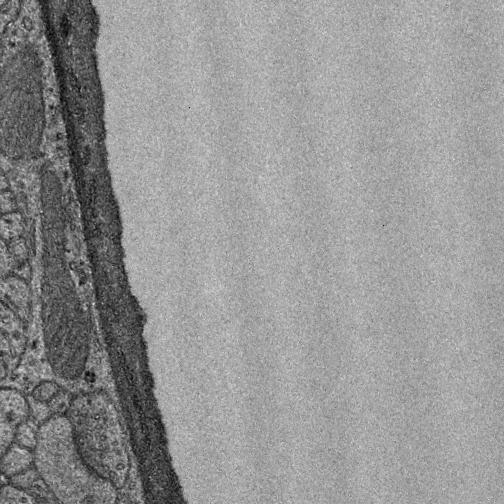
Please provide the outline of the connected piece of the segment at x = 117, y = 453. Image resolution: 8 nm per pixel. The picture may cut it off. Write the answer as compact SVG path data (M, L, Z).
M104 393L78 395L73 397L65 415L73 425L75 443L84 463L120 490L127 478L129 458L126 452L126 436L113 403Z

